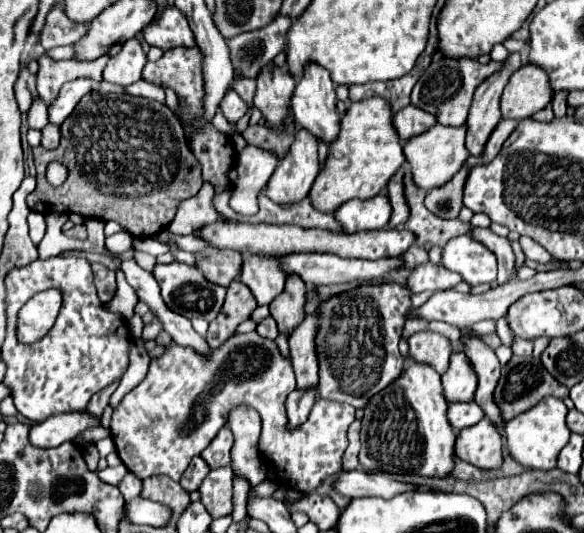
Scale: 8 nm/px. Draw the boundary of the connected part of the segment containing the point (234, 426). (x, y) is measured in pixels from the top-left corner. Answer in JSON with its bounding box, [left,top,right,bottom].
[227,407,267,487]

